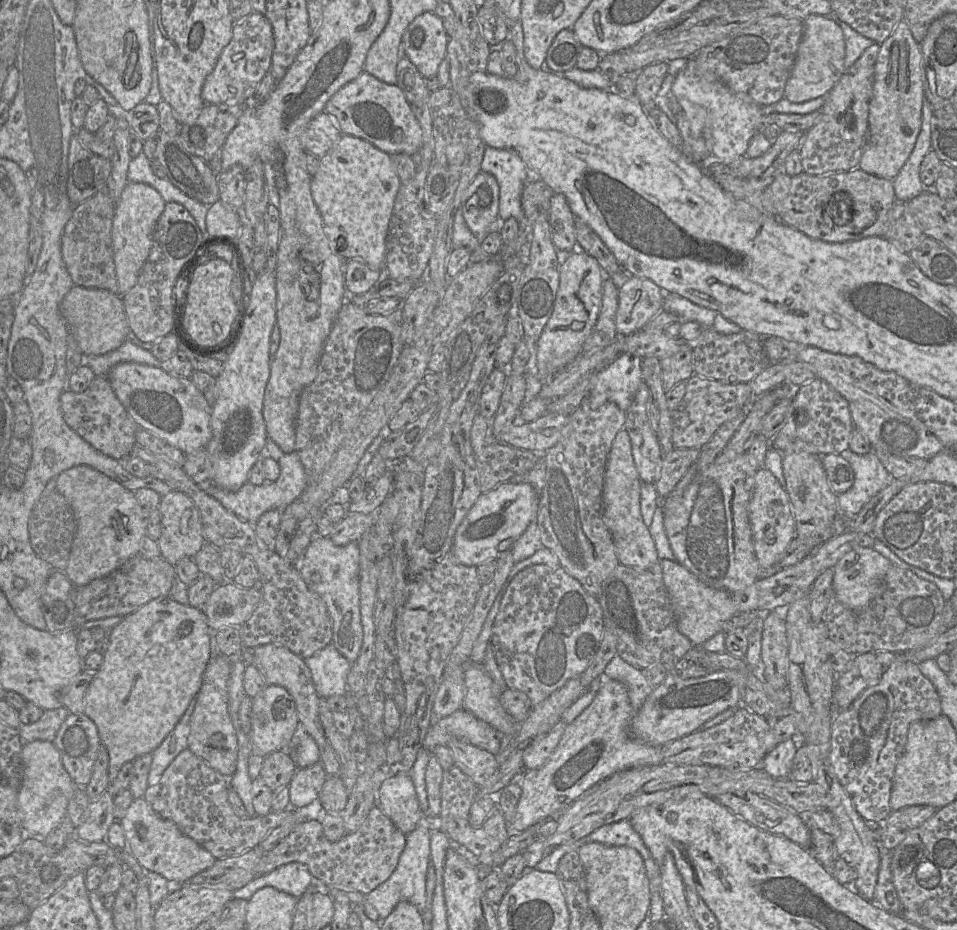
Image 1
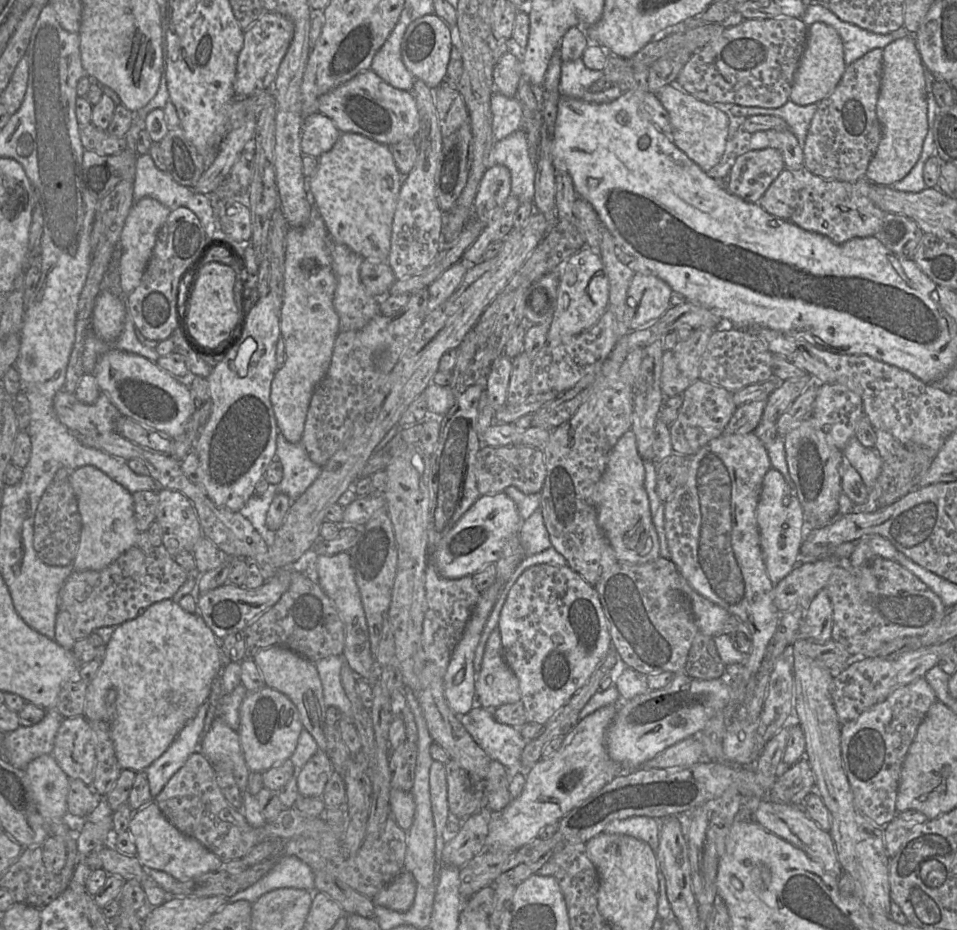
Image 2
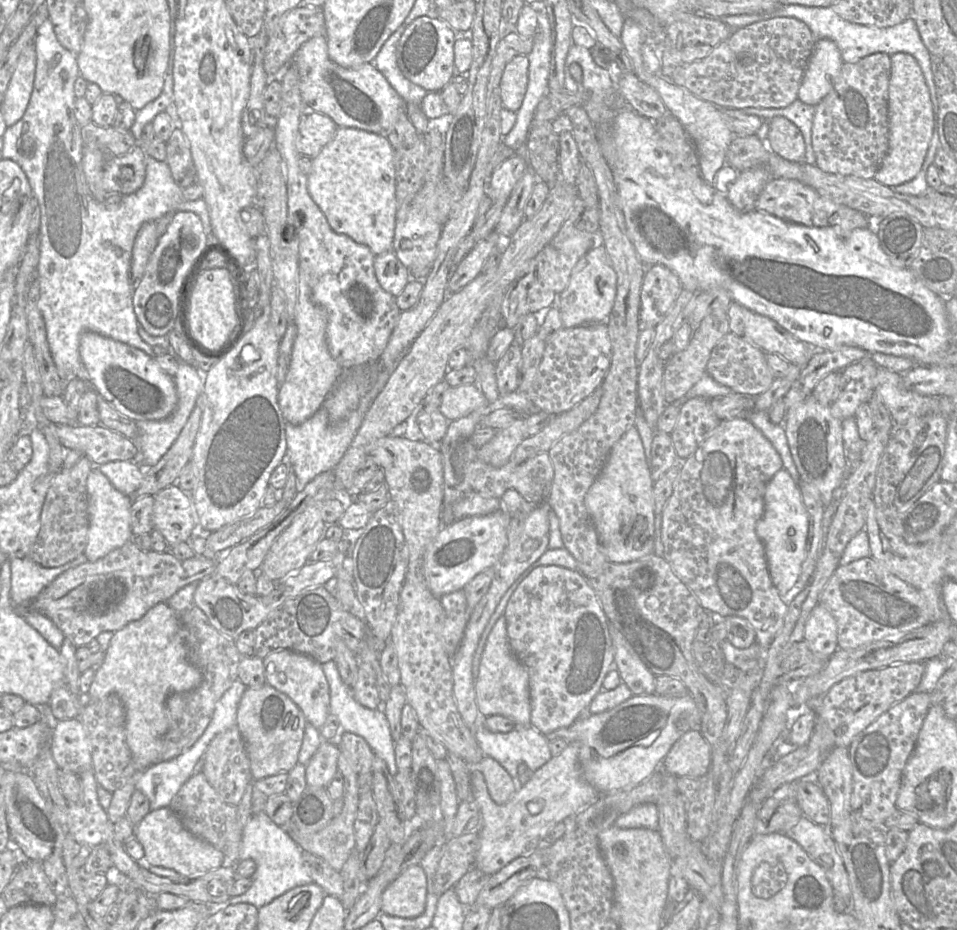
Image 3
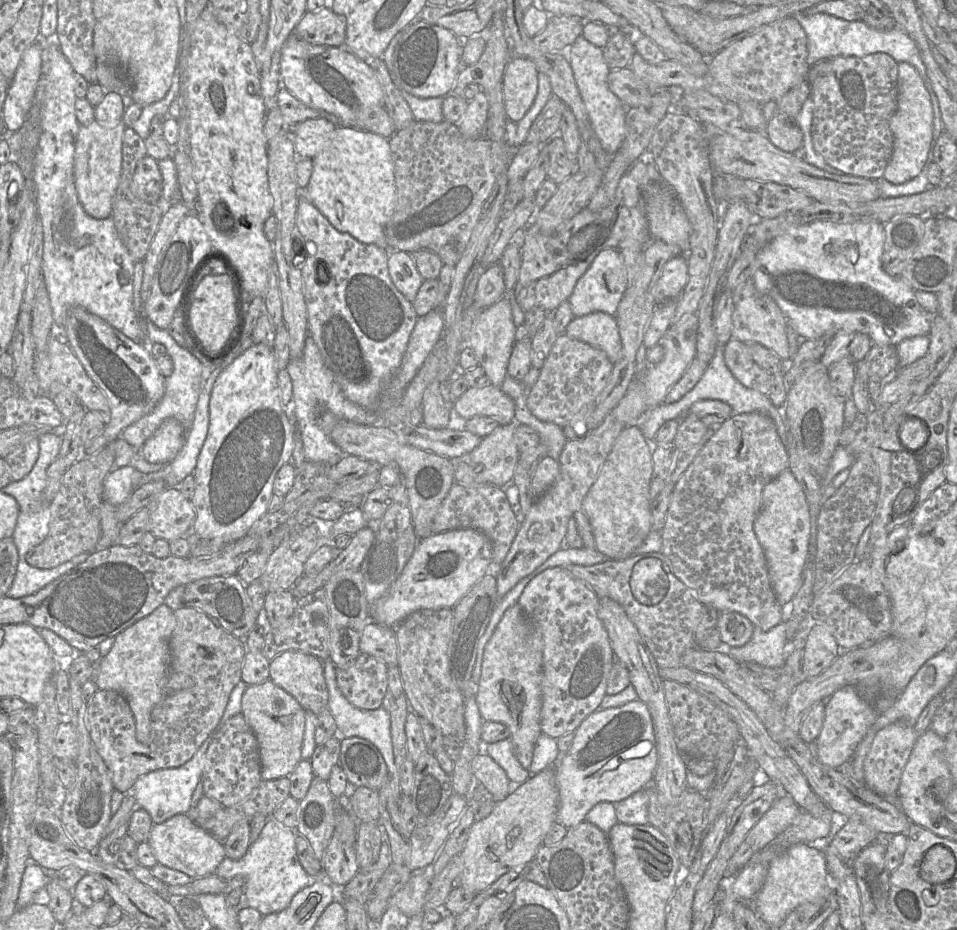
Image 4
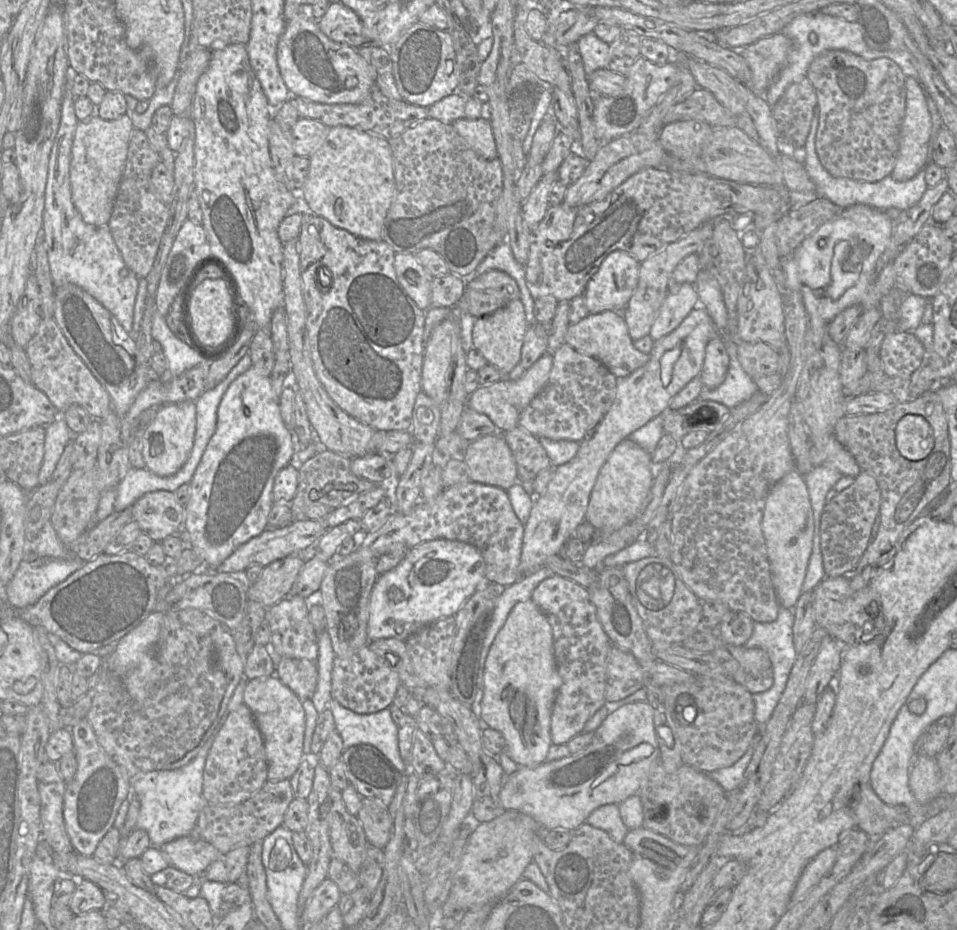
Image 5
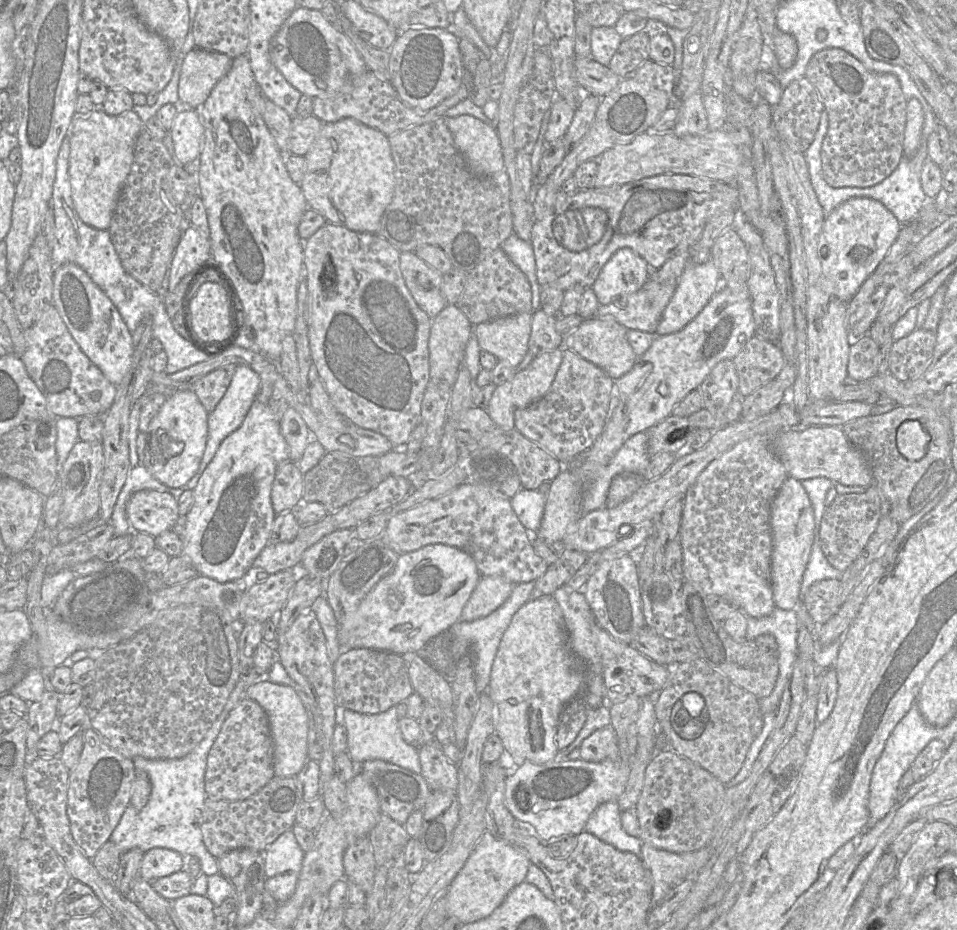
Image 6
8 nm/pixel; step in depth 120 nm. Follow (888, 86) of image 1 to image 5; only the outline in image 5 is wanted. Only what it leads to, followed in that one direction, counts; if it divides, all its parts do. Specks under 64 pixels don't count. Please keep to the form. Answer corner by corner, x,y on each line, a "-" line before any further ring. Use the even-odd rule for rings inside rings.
906,77
905,89
905,115
900,126
898,152
895,164
890,174
894,180
899,182
911,179
924,167
932,127
931,116
928,110
926,97
924,95
924,88
921,83
913,77

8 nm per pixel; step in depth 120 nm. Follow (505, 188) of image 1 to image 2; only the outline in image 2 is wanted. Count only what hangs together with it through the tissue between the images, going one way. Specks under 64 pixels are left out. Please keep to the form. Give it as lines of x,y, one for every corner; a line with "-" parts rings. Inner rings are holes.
523,129
495,141
491,149
491,163
508,168
511,174
511,195
516,196
520,204
533,201
535,164
529,156

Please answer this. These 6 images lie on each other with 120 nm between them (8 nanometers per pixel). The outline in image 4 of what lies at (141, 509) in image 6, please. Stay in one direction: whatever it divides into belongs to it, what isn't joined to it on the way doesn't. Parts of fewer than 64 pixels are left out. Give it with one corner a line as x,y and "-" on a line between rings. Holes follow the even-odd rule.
166,487
147,506
151,533
168,542
180,538
193,526
194,509
178,487

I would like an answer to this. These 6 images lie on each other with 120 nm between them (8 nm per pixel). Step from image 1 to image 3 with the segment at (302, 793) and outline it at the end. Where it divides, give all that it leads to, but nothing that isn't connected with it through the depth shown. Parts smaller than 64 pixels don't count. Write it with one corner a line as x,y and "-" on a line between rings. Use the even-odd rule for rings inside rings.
323,740
308,764
305,776
308,786
326,788
338,771
337,760
340,749
335,741

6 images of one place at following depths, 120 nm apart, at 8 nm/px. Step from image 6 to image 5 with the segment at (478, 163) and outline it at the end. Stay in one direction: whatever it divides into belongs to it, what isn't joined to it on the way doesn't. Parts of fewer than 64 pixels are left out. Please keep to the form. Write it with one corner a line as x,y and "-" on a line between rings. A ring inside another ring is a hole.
463,117
455,120
452,126
478,155
485,159
498,157
490,120

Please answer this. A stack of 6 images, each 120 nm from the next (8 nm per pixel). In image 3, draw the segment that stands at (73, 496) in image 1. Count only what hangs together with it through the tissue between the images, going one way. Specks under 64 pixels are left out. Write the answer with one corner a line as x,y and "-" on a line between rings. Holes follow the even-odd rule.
93,468
86,481
88,497
89,528
88,539
83,554
87,561
94,562
114,549
133,541
130,525
132,501
129,496
119,492
98,468

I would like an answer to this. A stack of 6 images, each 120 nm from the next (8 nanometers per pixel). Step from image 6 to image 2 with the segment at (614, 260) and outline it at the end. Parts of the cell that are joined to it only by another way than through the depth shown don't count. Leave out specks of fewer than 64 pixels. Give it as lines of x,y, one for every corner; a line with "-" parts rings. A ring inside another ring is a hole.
584,247
570,256
562,269
557,292
556,308
547,333
547,343
569,338
590,329
608,307
609,279
598,250

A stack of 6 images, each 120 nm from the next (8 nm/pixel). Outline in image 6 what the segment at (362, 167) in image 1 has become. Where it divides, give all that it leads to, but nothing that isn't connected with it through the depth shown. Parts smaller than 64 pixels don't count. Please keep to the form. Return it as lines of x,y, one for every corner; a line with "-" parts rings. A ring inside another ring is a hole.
353,118
323,123
316,140
305,155
306,173
299,184
308,208
324,216
327,222
356,232
378,233
382,215
395,191
395,163
388,136

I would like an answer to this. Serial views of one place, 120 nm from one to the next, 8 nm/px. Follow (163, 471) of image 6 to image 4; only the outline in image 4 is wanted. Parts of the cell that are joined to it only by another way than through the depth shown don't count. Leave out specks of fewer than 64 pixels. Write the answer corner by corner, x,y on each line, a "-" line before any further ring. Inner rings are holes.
175,418
165,420
140,449
150,463
168,464
182,450
186,442
185,427

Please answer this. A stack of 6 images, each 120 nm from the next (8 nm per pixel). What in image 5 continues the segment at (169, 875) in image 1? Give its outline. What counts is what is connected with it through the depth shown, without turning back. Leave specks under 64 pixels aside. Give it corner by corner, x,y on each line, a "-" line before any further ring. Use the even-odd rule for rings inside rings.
195,834
174,839
159,848
171,866
193,877
202,876
213,861
222,858
214,846

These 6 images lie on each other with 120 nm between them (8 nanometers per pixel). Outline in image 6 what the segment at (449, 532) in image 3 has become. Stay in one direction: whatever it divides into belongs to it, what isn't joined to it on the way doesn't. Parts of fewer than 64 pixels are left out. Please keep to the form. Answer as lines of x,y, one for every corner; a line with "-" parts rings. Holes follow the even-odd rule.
432,544
424,546
423,548
414,552
400,554
397,564
394,570
383,577
374,588
365,596
360,603
358,609
351,615
349,615
345,621
339,626
339,644
340,654
355,648
367,648
378,651
392,652
398,655
402,655
406,652
416,652
423,655
423,651
438,638
443,637
449,628
460,620
462,610
469,598
471,597
474,589
481,579
481,574
477,569
477,565
474,559
466,552
444,544

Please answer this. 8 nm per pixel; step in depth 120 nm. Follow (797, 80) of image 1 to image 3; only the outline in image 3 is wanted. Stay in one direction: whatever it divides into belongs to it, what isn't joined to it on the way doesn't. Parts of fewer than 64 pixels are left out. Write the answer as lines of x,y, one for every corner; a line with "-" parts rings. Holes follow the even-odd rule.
826,38
816,41
797,99
807,105
818,105
832,90
843,64
840,50
834,41

